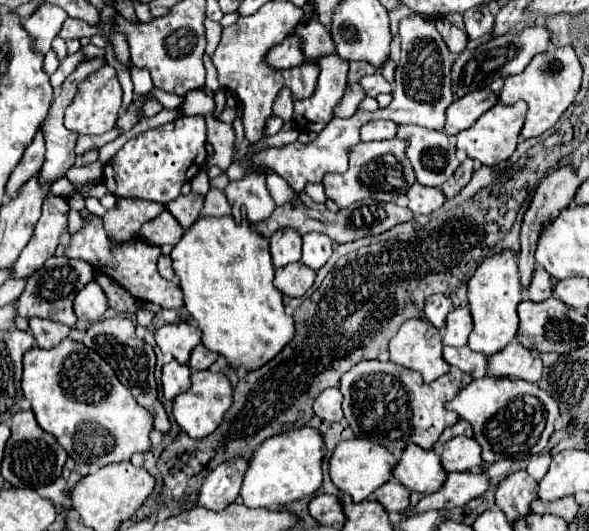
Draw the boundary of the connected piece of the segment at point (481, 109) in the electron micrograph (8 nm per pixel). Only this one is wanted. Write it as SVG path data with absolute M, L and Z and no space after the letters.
M490 88L472 92L468 96L462 96L456 102L452 102L448 106L448 114L446 114L446 128L444 128L446 134L458 134L458 132L470 128L496 102L498 102L498 96Z

